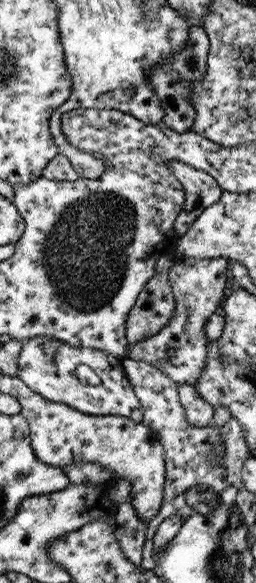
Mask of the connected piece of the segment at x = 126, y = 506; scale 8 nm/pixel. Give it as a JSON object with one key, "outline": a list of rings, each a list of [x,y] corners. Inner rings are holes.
{"outline":[[[130,500],[118,504],[114,520],[114,533],[124,555],[133,564],[140,566],[148,522],[140,520]]]}

